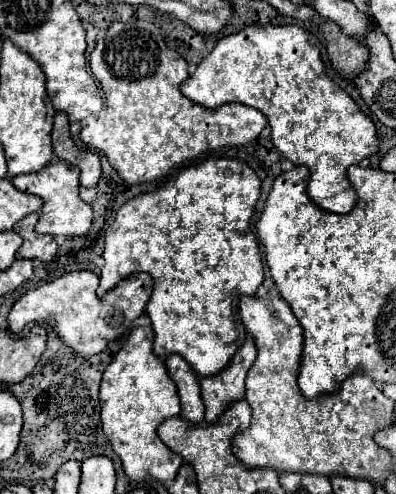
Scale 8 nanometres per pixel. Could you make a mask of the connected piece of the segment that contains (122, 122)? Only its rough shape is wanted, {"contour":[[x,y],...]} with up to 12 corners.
{"contour":[[114,23],[90,55],[106,105],[80,139],[130,185],[256,141],[248,105],[186,99],[160,29]]}

